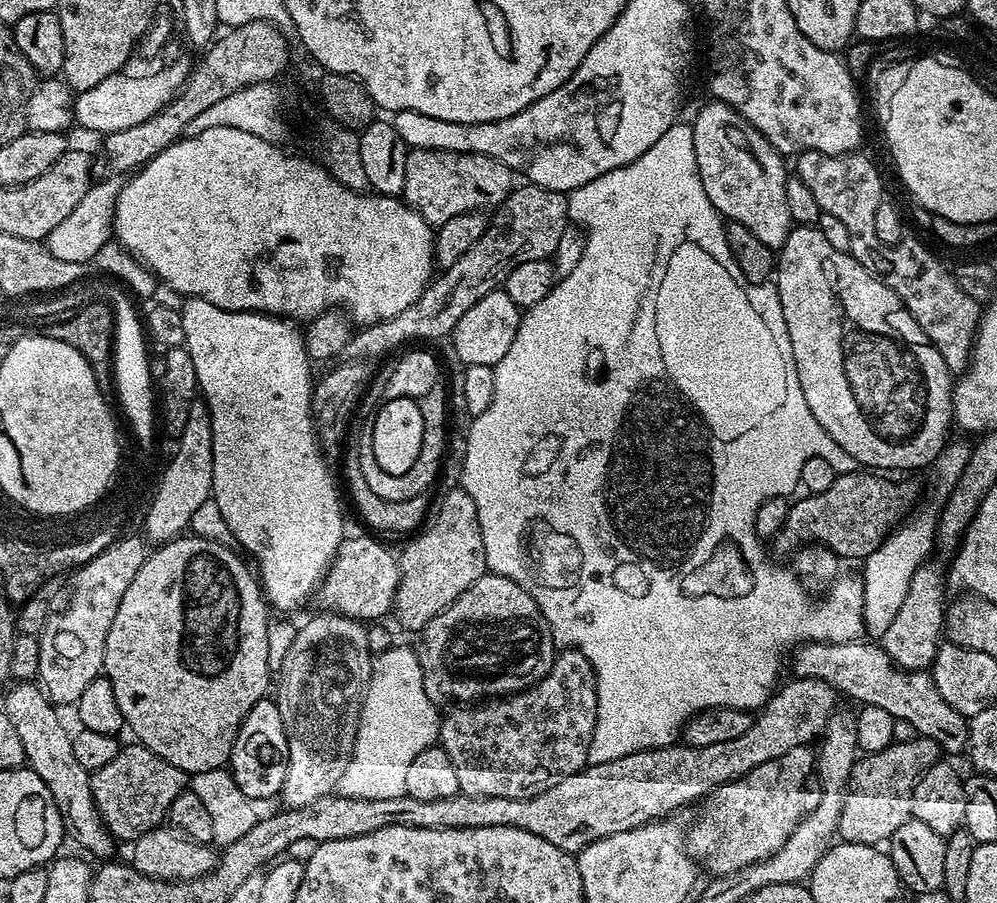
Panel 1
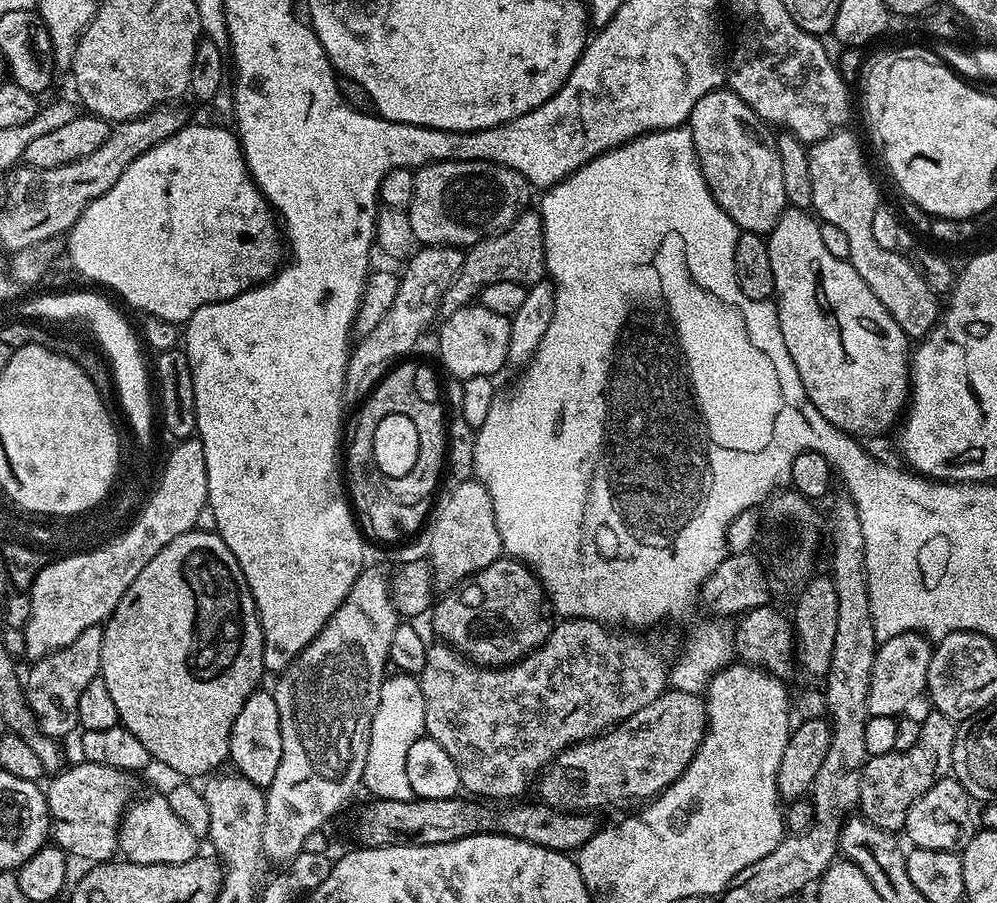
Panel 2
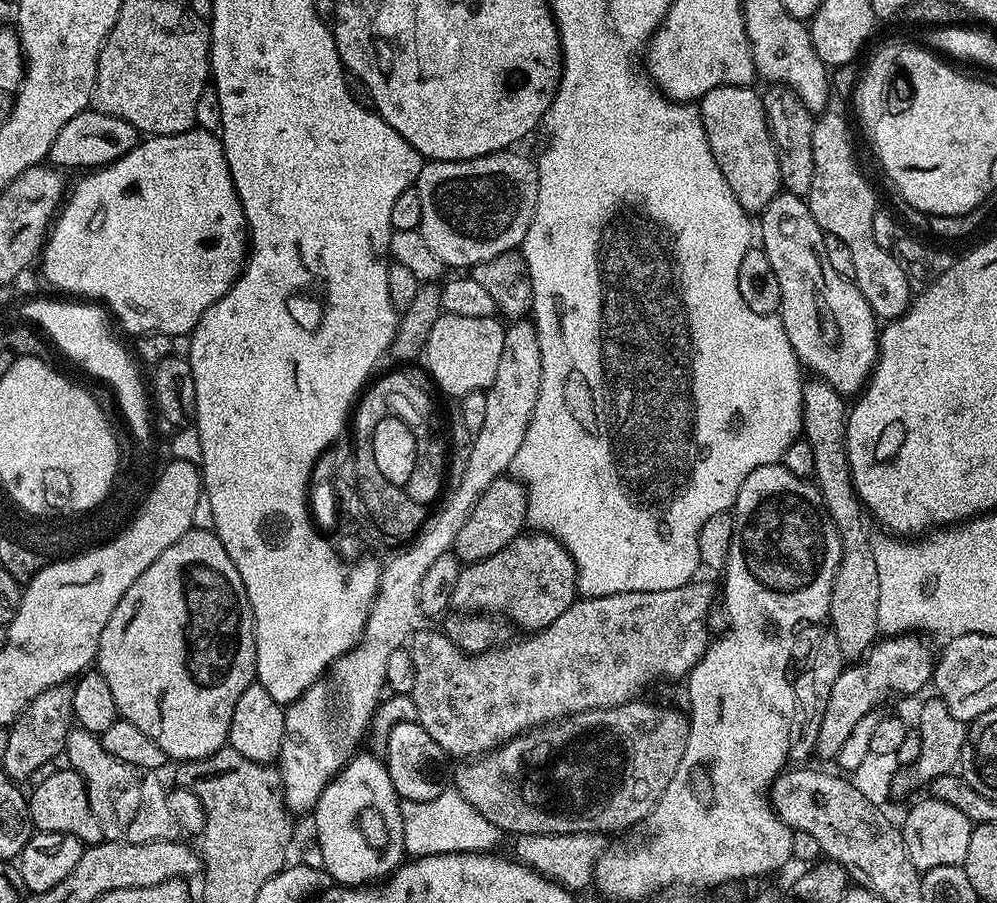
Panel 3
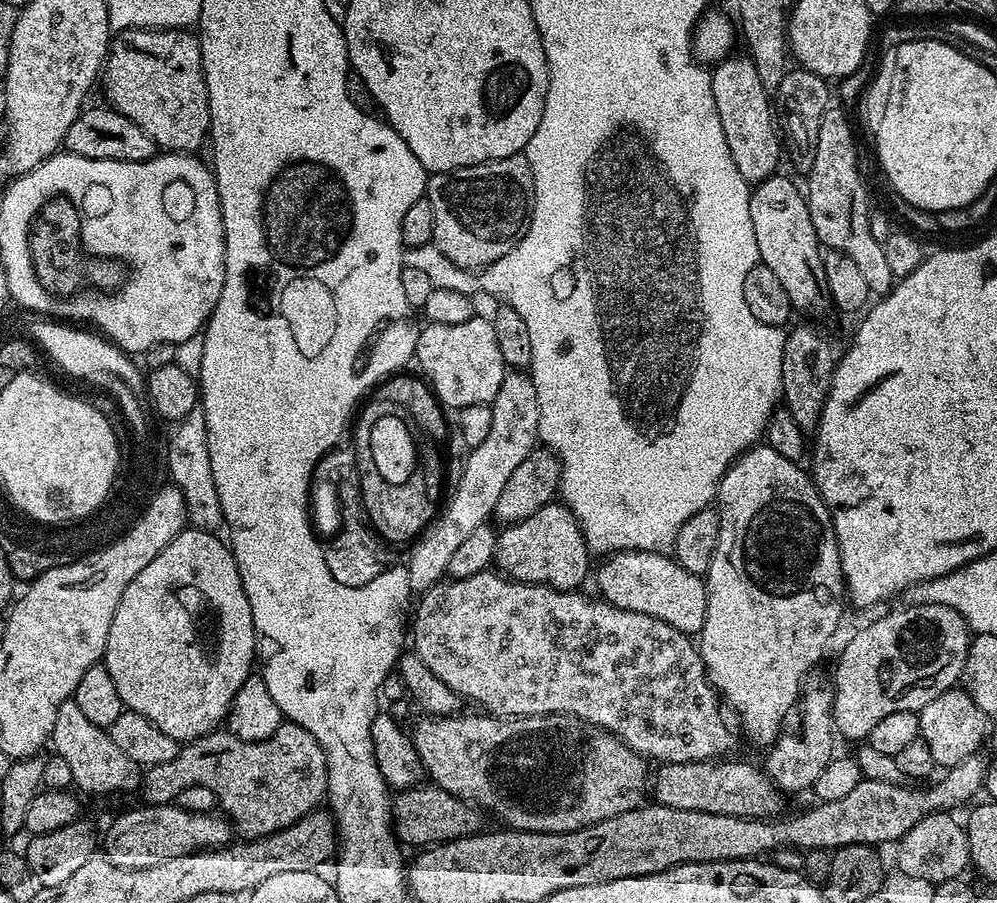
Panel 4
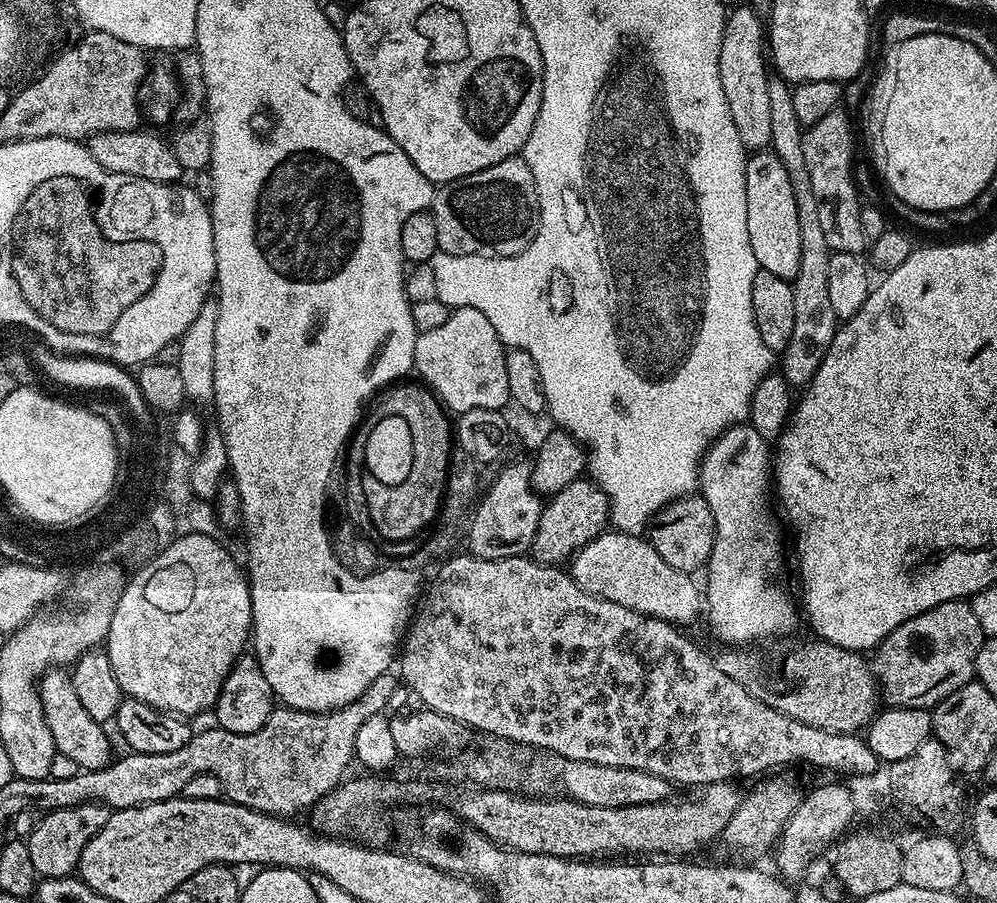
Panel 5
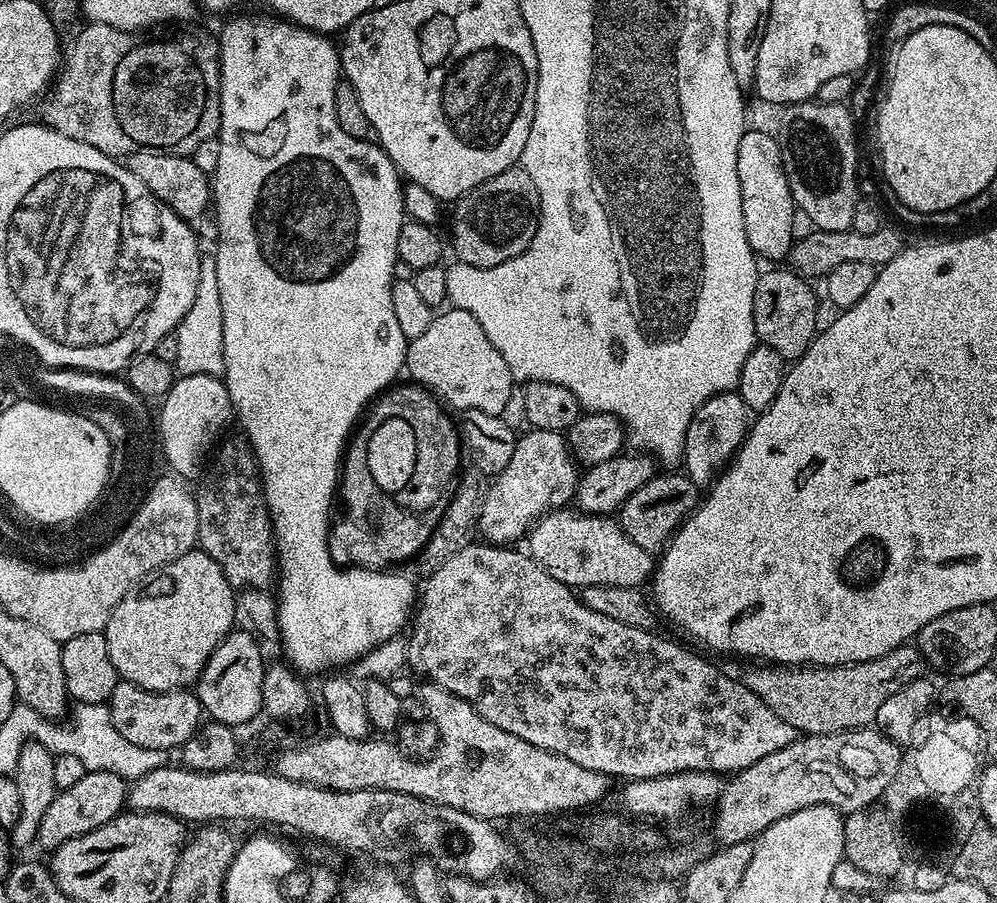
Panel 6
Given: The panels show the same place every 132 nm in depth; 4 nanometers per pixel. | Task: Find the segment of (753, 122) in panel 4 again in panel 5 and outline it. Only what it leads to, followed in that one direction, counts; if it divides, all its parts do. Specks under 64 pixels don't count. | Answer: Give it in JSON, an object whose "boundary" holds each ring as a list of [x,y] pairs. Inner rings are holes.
{"boundary":[[[736,8],[727,13],[718,70],[722,74],[722,91],[726,93],[734,126],[738,126],[738,138],[742,138],[745,149],[767,149],[772,143],[768,89],[770,64],[766,59],[766,24],[754,9]]]}

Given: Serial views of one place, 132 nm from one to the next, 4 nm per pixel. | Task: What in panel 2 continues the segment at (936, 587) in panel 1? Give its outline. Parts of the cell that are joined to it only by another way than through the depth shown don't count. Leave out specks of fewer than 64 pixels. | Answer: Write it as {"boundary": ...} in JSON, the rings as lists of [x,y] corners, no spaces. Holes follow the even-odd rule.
{"boundary":[[[919,632],[898,634],[898,638],[885,640],[877,647],[874,670],[870,674],[869,716],[899,717],[909,711],[907,708],[919,696],[925,695],[933,647],[933,641]]]}

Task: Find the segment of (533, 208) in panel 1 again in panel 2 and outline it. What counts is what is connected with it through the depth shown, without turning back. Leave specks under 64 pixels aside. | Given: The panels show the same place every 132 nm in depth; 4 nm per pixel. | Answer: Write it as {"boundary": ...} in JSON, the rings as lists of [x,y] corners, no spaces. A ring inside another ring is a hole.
{"boundary":[[[521,211],[520,217],[504,231],[488,236],[467,249],[462,270],[442,298],[440,316],[449,316],[460,308],[469,307],[479,297],[480,292],[494,282],[514,282],[531,286],[541,283],[545,276],[544,223],[539,211]]]}

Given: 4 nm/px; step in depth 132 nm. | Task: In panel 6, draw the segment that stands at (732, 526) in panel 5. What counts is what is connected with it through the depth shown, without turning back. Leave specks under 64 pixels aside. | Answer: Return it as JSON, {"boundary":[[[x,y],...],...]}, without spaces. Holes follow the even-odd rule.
{"boundary":[[[739,391],[723,392],[711,396],[694,414],[686,430],[682,457],[683,471],[698,486],[711,485],[714,477],[735,457],[744,444],[750,427],[749,410],[742,402]]]}

